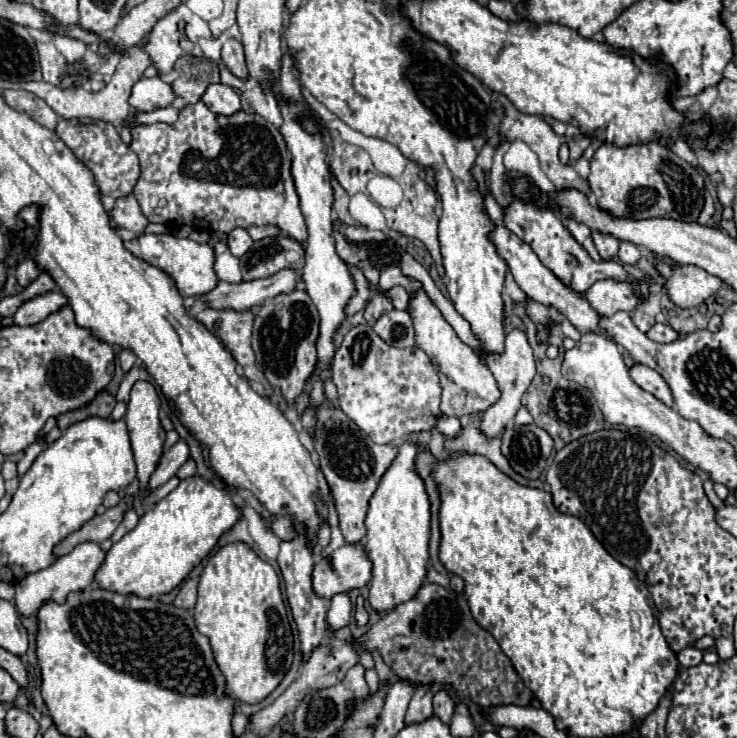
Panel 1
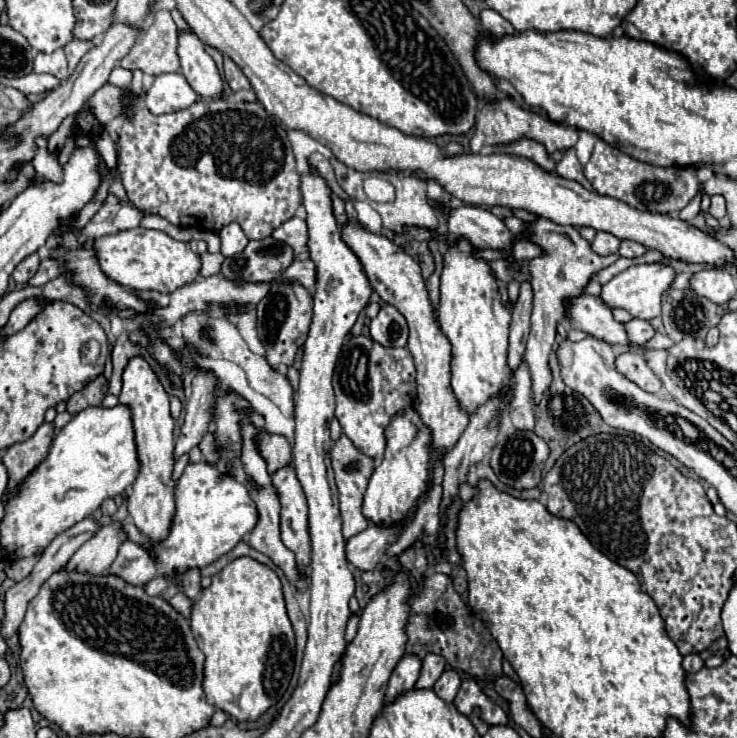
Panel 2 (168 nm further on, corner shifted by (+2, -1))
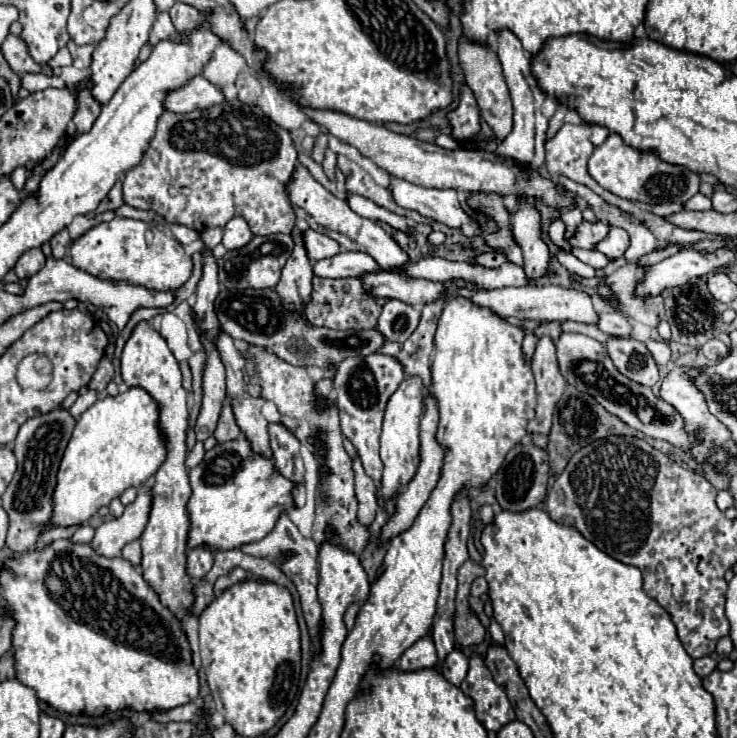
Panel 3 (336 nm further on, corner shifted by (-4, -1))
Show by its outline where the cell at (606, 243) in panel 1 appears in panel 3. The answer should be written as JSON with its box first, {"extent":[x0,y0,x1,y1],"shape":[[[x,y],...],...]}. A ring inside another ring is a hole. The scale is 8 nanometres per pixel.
{"extent":[596,226,630,258],"shape":[[[612,226],[610,234],[596,246],[596,250],[602,252],[604,256],[608,256],[608,258],[620,258],[620,256],[624,256],[628,244],[630,244],[628,232],[624,232],[622,228]]]}

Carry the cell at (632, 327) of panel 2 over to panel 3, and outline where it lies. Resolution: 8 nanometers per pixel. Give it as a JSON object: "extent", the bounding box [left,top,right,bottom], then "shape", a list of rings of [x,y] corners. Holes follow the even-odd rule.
{"extent":[598,312,632,336],"shape":[[[600,312],[598,314],[600,320],[598,320],[598,328],[604,332],[604,334],[610,334],[610,336],[628,336],[630,330],[632,330],[632,324],[630,320],[622,314],[622,312]]]}

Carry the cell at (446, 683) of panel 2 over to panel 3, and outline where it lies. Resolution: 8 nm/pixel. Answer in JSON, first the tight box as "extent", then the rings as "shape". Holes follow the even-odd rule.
{"extent":[438,648,468,686],"shape":[[[454,648],[444,658],[444,662],[438,666],[440,666],[440,670],[448,682],[452,682],[454,686],[460,686],[462,680],[466,678],[466,672],[468,672],[468,656],[460,648]]]}

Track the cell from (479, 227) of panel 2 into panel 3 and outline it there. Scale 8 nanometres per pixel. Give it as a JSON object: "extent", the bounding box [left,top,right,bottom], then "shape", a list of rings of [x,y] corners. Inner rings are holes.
{"extent":[388,178,480,236],"shape":[[[390,178],[388,190],[396,204],[408,210],[416,210],[418,214],[442,222],[452,228],[460,228],[466,236],[474,236],[480,232],[480,226],[466,216],[462,210],[456,190],[442,190],[442,188],[424,188],[410,184],[400,178]]]}

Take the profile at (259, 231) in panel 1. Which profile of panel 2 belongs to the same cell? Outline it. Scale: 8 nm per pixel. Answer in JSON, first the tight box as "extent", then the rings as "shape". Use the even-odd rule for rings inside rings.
{"extent":[272,218,308,254],"shape":[[[292,218],[292,220],[288,220],[288,222],[282,224],[280,228],[276,228],[276,230],[272,232],[272,236],[274,236],[276,240],[282,240],[282,242],[286,242],[288,246],[292,246],[292,248],[294,248],[294,254],[300,254],[300,252],[308,250],[308,248],[306,248],[308,230],[306,230],[306,222],[304,222],[302,218]]]}

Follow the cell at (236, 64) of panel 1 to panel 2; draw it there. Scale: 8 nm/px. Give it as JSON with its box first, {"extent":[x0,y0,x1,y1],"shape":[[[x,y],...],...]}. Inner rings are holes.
{"extent":[224,56,250,92],"shape":[[[224,56],[224,76],[226,76],[226,82],[230,84],[230,88],[234,92],[240,88],[250,88],[248,78],[242,74],[242,70],[228,56]]]}

